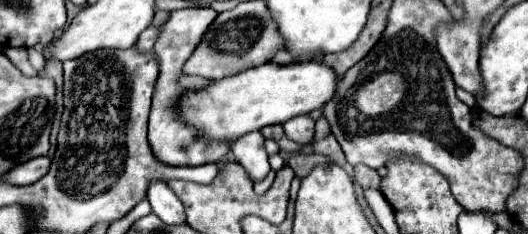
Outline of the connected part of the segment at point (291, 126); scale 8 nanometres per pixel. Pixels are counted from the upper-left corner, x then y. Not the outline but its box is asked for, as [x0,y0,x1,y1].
[284,115,314,145]

